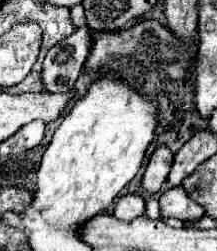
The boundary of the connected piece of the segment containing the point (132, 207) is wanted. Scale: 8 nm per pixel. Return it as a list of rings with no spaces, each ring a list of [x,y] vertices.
[[[131,193],[131,195],[123,195],[123,197],[117,201],[113,215],[115,215],[117,219],[121,219],[121,221],[131,221],[131,219],[143,215],[143,211],[145,211],[145,201],[143,201],[143,197]]]

